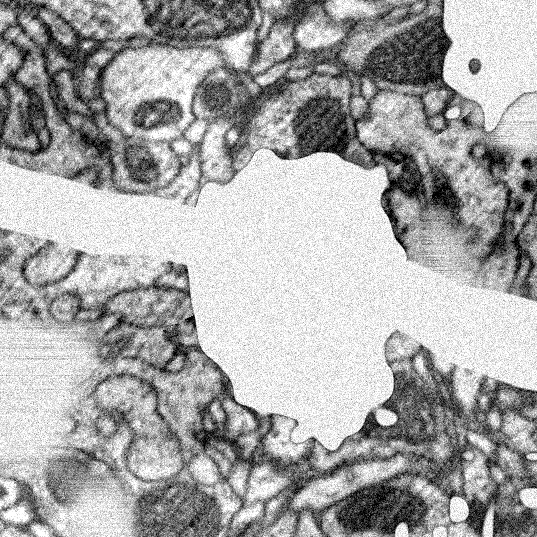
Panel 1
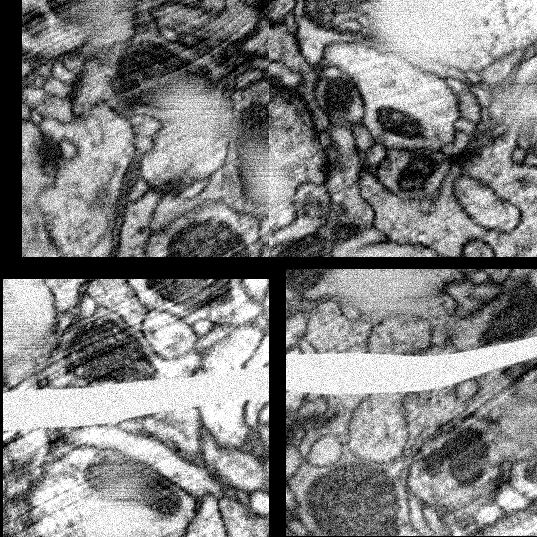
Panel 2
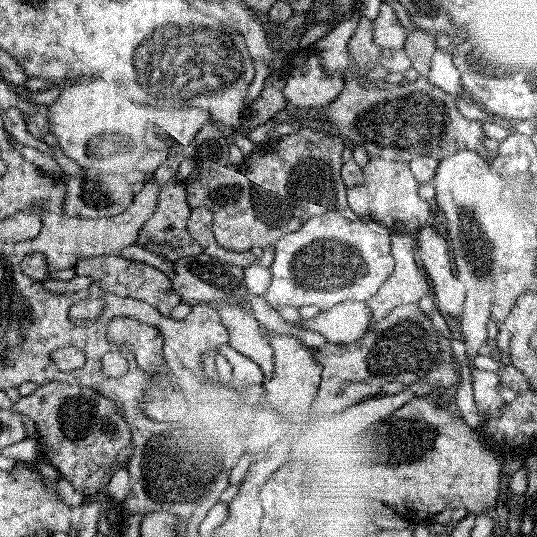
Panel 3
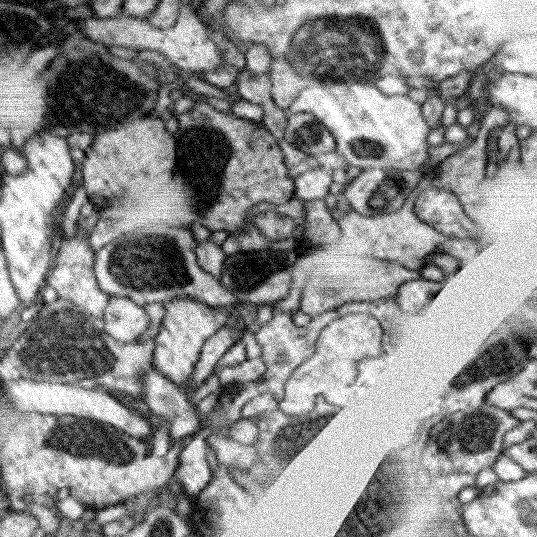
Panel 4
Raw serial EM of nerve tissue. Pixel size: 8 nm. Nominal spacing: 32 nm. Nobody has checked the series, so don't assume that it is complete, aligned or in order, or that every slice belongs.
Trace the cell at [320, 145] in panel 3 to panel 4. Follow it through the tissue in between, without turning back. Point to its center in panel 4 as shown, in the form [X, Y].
[227, 166]

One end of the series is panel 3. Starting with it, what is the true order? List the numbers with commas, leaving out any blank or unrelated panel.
3, 1, 2, 4

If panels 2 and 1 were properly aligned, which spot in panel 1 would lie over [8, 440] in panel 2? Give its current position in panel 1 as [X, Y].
[501, 483]

